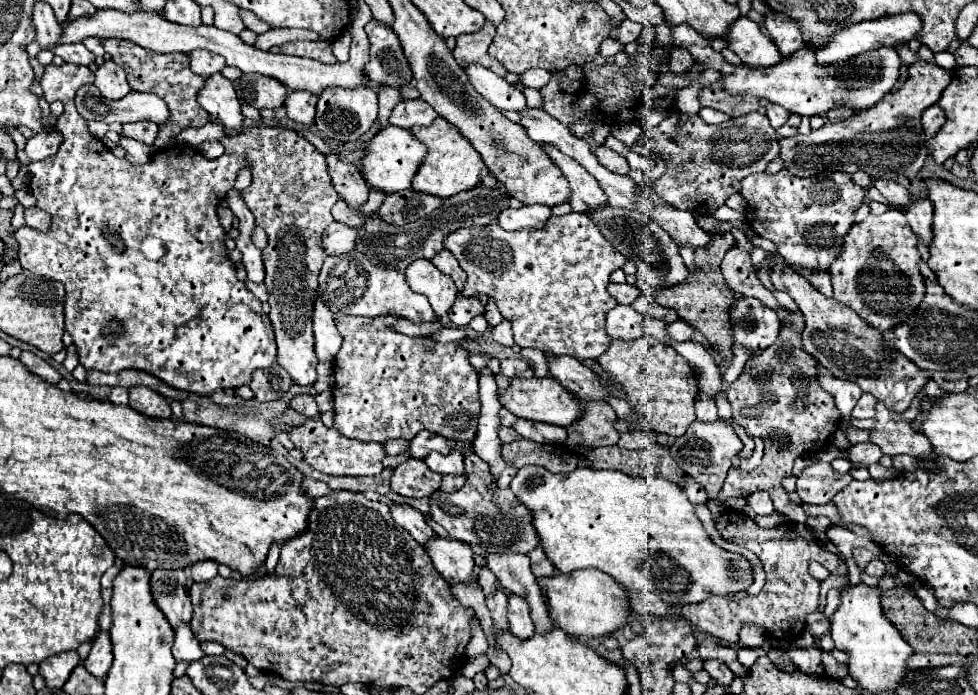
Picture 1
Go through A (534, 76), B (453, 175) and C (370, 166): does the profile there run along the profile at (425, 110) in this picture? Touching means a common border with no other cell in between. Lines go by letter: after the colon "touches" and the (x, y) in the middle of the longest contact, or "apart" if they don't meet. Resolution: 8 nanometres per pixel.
A: apart
B: touches (424, 126)
C: touches (400, 127)

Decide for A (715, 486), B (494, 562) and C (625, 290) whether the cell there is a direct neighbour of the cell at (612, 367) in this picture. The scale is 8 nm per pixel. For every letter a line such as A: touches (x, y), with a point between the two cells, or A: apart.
A: touches (688, 427)
B: apart
C: apart

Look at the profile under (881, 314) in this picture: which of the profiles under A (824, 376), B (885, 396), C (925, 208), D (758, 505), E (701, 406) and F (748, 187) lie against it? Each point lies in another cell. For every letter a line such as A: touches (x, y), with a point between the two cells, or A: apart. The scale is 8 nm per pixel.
A: apart
B: touches (859, 315)
C: touches (907, 224)
D: apart
E: apart
F: touches (841, 248)

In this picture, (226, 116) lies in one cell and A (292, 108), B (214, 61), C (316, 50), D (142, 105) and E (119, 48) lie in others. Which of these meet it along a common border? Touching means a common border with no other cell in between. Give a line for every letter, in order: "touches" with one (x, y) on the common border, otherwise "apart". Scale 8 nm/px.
A: apart
B: touches (212, 75)
C: apart
D: apart
E: touches (199, 102)

